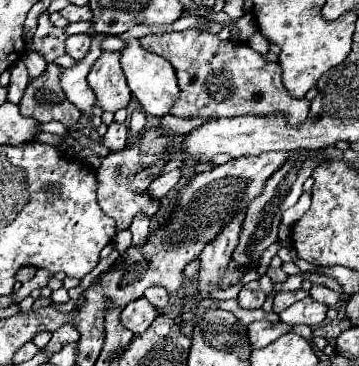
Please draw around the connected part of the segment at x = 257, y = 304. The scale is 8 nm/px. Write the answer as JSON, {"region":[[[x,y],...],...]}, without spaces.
{"region":[[[252,281],[252,283],[246,283],[238,295],[238,305],[242,309],[260,309],[262,303],[264,303],[266,295],[260,291],[258,287],[258,281]]]}

